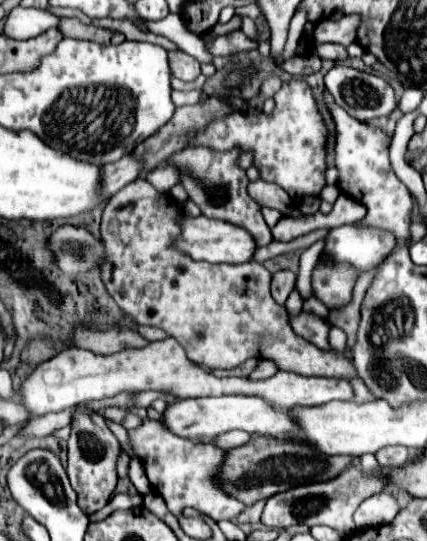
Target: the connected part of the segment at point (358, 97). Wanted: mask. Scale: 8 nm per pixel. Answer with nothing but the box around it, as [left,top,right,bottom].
[325,64,397,122]

